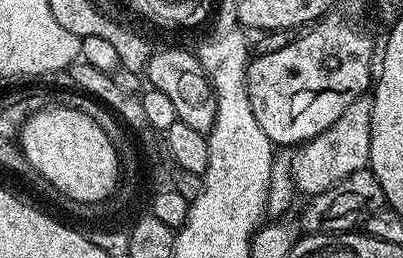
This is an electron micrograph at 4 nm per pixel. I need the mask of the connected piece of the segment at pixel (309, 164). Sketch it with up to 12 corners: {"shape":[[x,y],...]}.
{"shape":[[373,101],[340,120],[291,157],[299,195],[313,196],[367,169]]}

